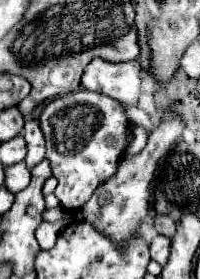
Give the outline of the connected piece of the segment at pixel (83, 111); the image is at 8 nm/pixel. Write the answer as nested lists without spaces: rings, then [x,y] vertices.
[[[87,89],[53,99],[45,105],[39,121],[47,139],[47,159],[59,181],[55,195],[63,209],[77,211],[93,191],[117,171],[117,163],[125,151],[129,121],[119,101]]]

